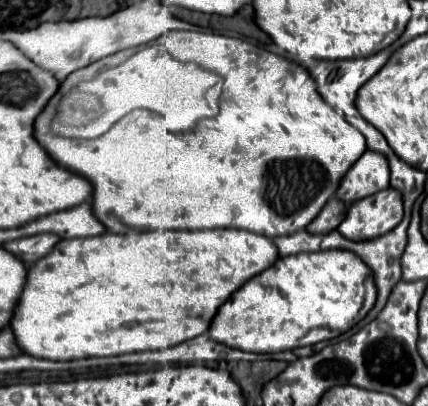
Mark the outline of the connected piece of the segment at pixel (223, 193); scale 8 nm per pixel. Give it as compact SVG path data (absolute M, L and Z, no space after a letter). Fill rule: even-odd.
M170 31L170 33L166 33L166 35L162 35L158 41L154 41L154 43L160 43L160 45L152 45L152 47L144 47L144 49L140 49L138 53L134 53L134 81L142 81L140 85L144 85L142 89L152 89L152 91L148 91L148 93L144 93L144 99L148 101L148 105L150 107L140 107L140 111L132 111L132 113L128 113L124 119L120 119L108 133L104 133L102 137L98 137L98 139L68 139L68 137L58 137L58 135L50 135L50 131L46 129L46 111L56 111L56 107L58 107L58 101L68 93L68 89L72 87L72 85L76 85L78 81L90 81L92 79L92 65L88 65L86 69L80 69L80 71L76 71L76 73L72 73L64 83L62 83L62 87L60 87L60 91L56 93L56 97L46 105L46 109L38 115L38 119L36 119L36 123L34 123L34 135L36 135L36 139L42 143L42 147L50 153L50 157L54 157L54 161L58 161L62 167L66 167L66 169L70 169L70 171L74 171L74 173L78 173L78 175L82 175L82 177L86 177L92 185L94 185L94 195L92 195L92 209L94 209L94 215L98 217L98 221L110 231L110 233L128 233L128 231L190 231L190 230L171 230L171 229L216 229L216 227L234 227L234 229L246 229L246 231L252 231L252 233L258 233L258 235L266 235L266 237L280 237L280 235L290 235L290 233L296 233L296 231L300 231L300 229L306 229L306 225L320 213L320 209L326 205L326 201L336 193L336 189L338 189L338 185L340 185L340 179L344 177L344 173L360 159L360 155L366 151L366 139L362 137L362 133L358 131L358 129L354 129L342 115L338 115L334 109L330 109L330 105L326 105L326 101L322 101L322 95L318 93L318 89L316 89L316 85L314 85L314 79L312 79L312 75L308 73L308 69L304 69L302 65L298 65L298 63L294 63L294 61L290 61L290 59L284 59L284 57L280 57L280 55L276 55L276 53L270 53L270 51L266 51L266 49L260 49L260 55L258 55L258 47L256 45L252 45L252 43L248 43L248 41L242 41L242 39L236 39L236 37L226 37L226 35L214 35L214 33L200 33L200 31ZM210 101L218 101L218 115L216 117L210 117L210 119L206 119L206 121L200 121L198 123L198 129L194 129L194 133L170 133L168 129L164 129L162 125L160 125L160 121L158 121L158 115L156 113L160 113L162 117L170 117L170 113L178 113L178 109L182 109L182 113L190 113L190 109L198 109L198 105L210 105Z

